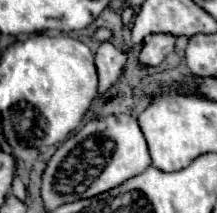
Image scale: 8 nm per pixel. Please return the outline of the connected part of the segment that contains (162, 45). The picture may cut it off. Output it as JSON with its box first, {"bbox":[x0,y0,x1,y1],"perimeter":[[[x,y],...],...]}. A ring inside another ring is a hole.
{"bbox":[140,34,176,66],"perimeter":[[[152,34],[146,38],[144,48],[140,52],[140,60],[146,66],[156,66],[160,64],[166,54],[170,54],[176,46],[176,36],[172,34]]]}

